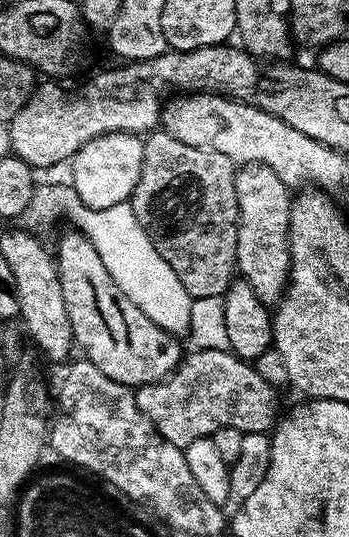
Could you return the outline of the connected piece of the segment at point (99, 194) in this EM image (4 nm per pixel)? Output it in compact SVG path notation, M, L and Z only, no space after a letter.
M112 132L88 140L71 161L71 186L77 192L77 199L88 208L106 208L126 203L135 190L135 182L139 182L144 145L144 139L131 132Z

